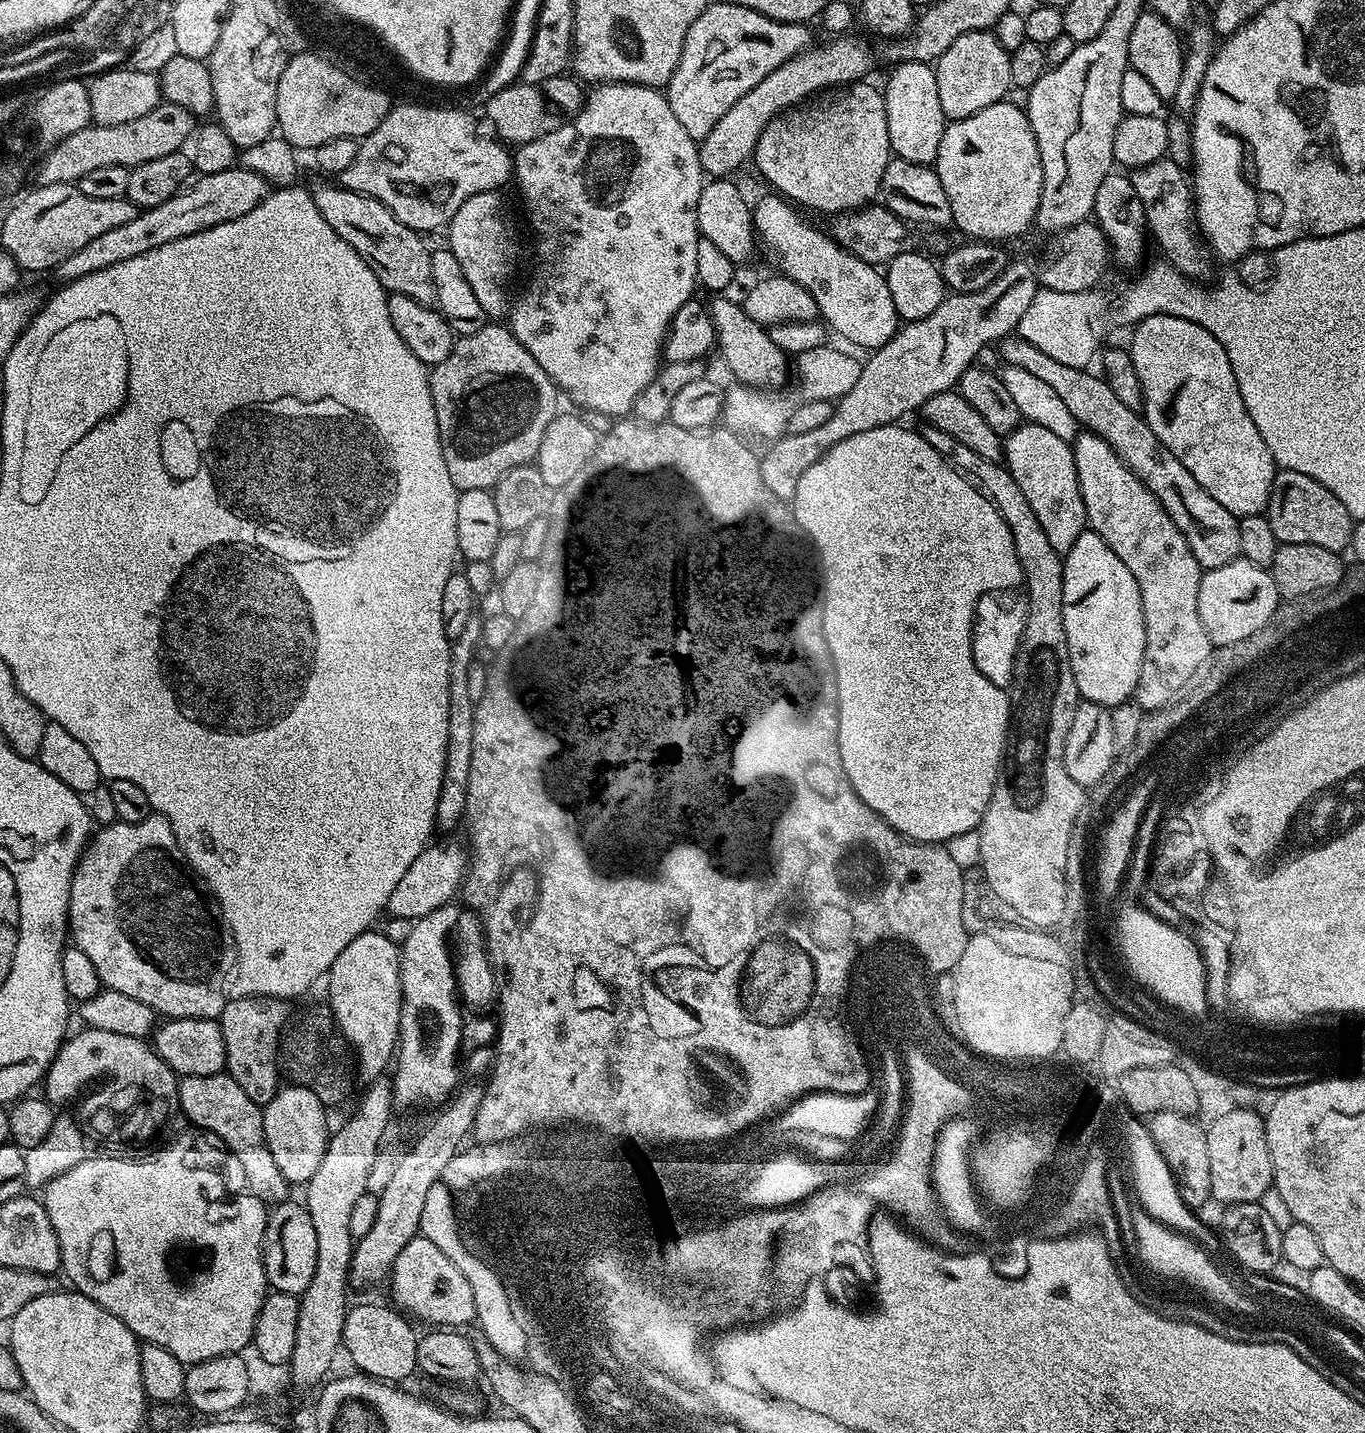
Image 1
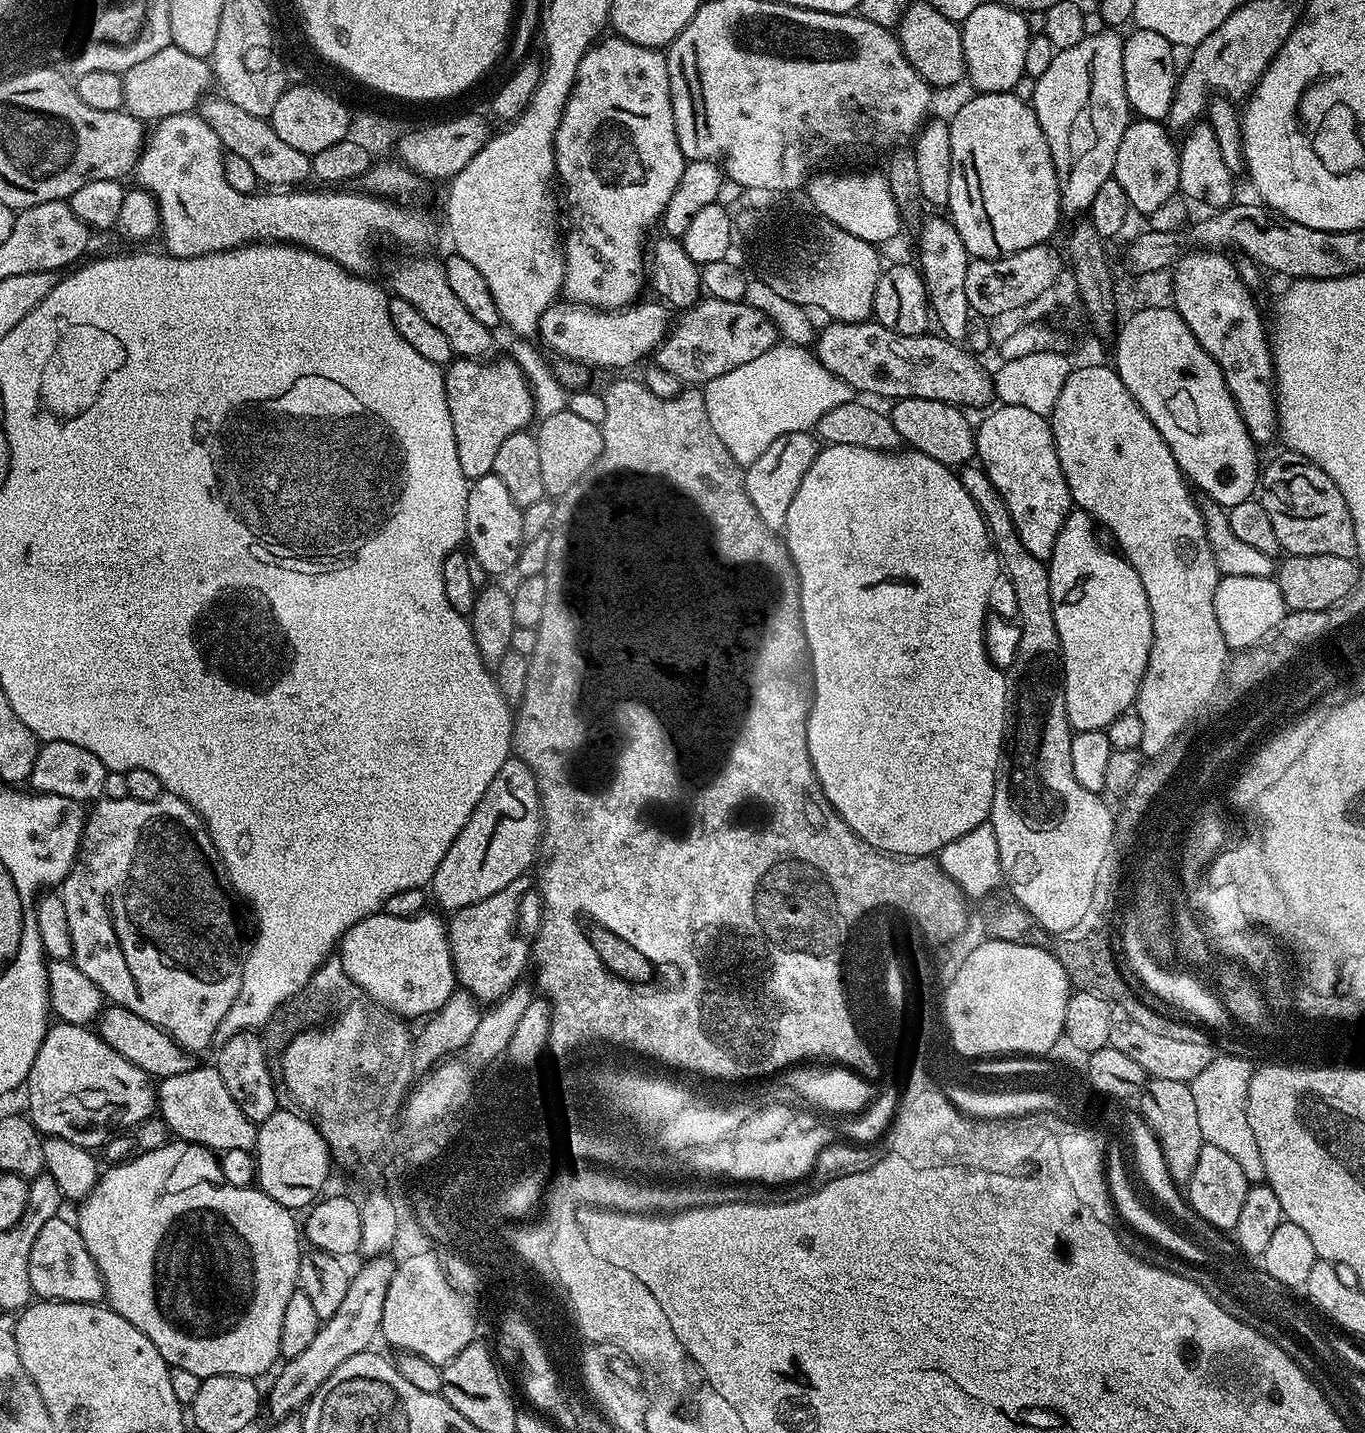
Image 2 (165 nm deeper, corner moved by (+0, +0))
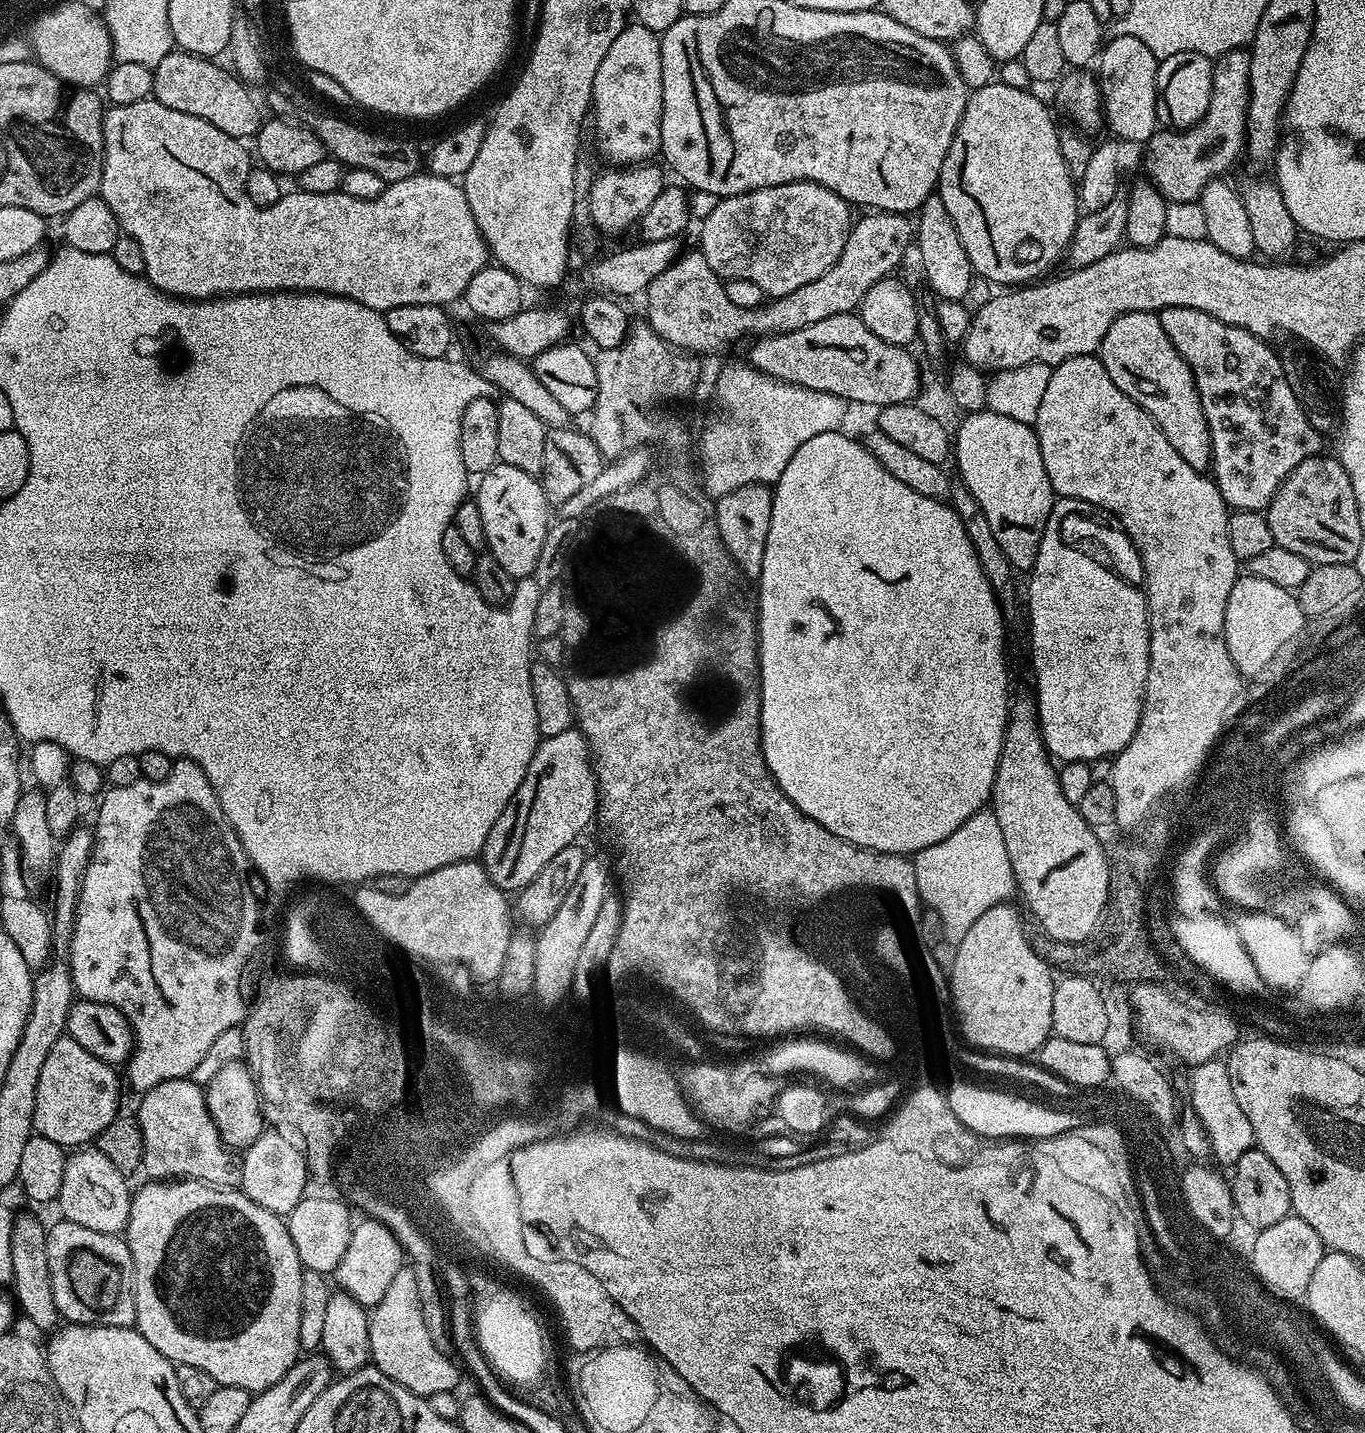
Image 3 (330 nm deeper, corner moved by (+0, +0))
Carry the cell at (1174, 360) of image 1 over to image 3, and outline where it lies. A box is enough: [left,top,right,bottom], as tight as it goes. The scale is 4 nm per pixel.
[1098,312,1212,472]

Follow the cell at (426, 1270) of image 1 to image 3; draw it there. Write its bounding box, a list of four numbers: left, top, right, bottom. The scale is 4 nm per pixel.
[368,1266,460,1398]

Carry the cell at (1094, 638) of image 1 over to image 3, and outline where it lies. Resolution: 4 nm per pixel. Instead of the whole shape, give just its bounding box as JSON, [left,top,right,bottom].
[1028,498,1150,762]

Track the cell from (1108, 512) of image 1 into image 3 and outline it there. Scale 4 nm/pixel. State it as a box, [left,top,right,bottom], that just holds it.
[1034,355,1240,829]

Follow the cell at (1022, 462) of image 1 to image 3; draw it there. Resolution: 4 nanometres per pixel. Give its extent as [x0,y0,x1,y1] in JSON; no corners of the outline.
[954,410,1058,573]

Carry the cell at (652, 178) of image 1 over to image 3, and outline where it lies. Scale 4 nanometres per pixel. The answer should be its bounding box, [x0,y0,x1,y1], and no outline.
[590,22,662,166]

